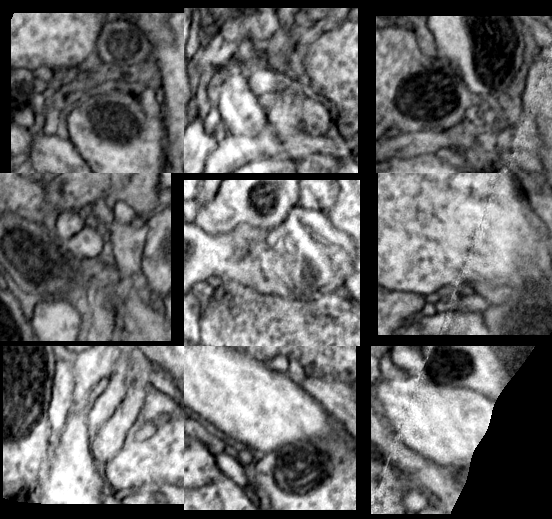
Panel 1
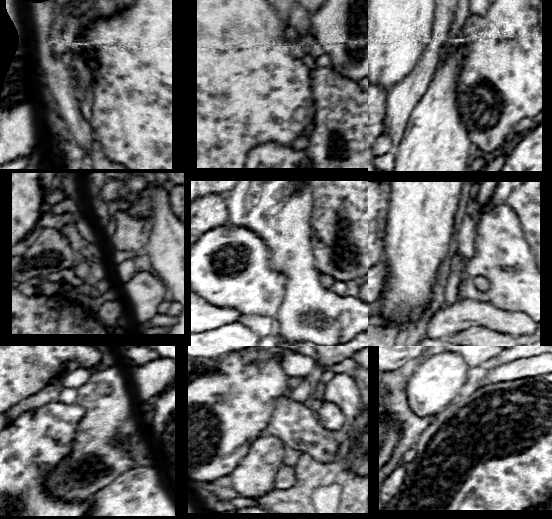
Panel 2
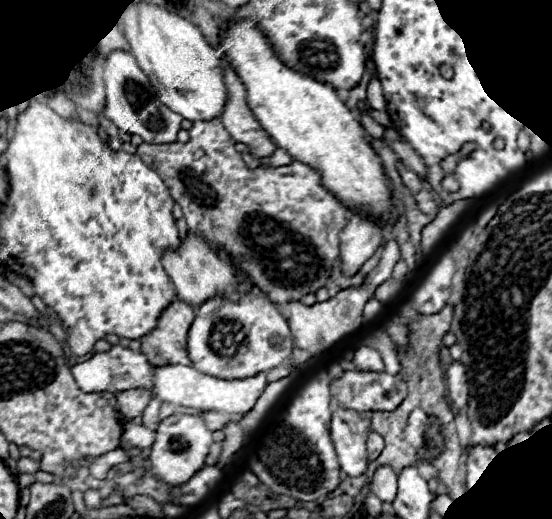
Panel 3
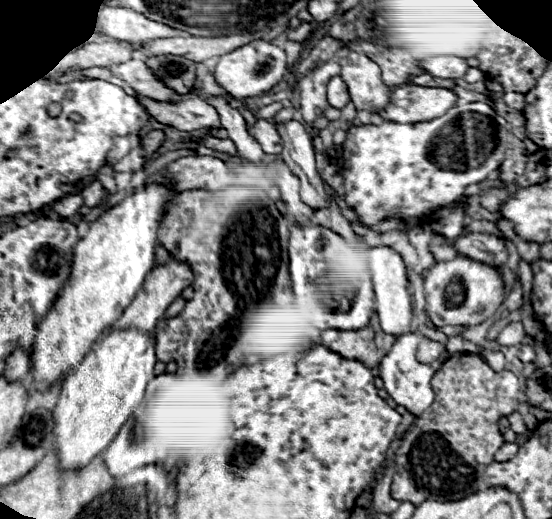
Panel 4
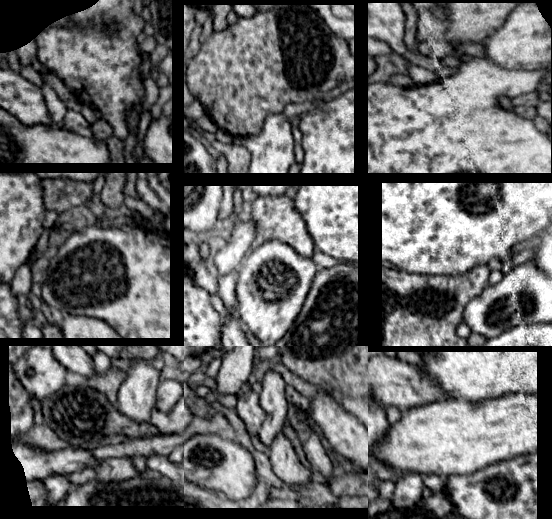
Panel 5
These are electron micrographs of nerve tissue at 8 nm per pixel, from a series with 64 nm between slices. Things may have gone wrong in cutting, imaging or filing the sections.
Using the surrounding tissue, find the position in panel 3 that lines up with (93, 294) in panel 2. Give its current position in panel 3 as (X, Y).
(118, 501)

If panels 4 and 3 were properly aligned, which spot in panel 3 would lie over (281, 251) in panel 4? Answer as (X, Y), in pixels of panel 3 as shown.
(274, 290)

